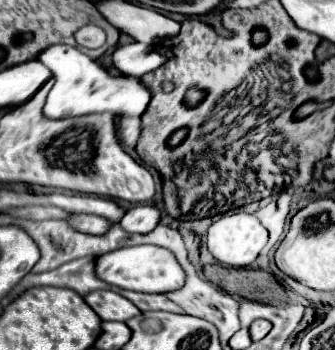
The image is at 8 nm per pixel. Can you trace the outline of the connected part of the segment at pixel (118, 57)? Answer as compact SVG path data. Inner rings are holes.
M126 44L122 48L116 48L116 52L112 54L113 65L124 76L140 78L146 72L155 70L168 61L159 53L152 51L153 47L148 44Z

